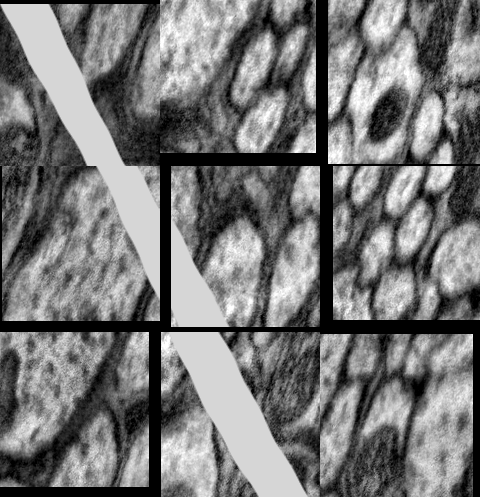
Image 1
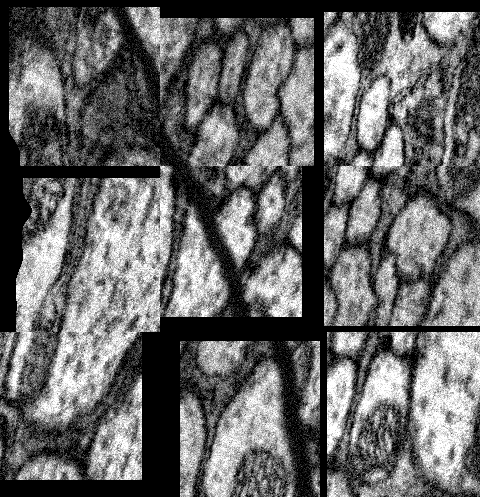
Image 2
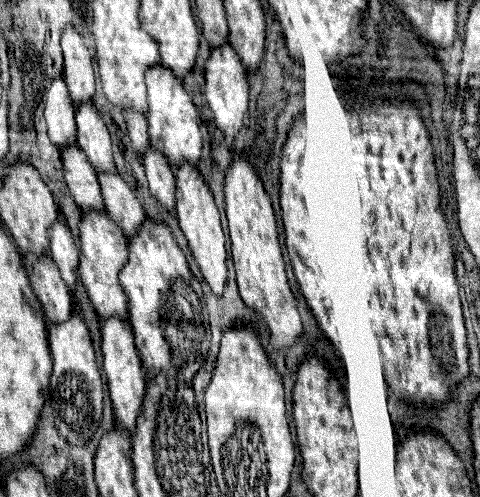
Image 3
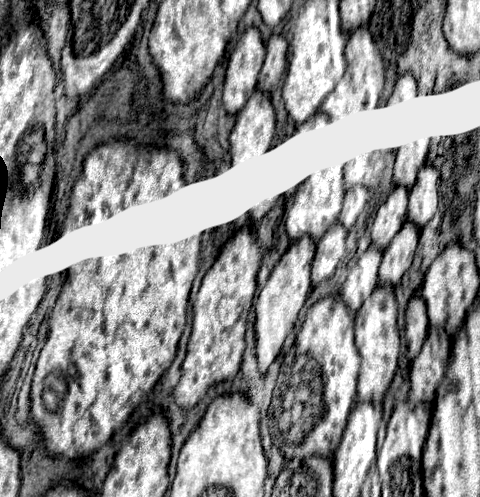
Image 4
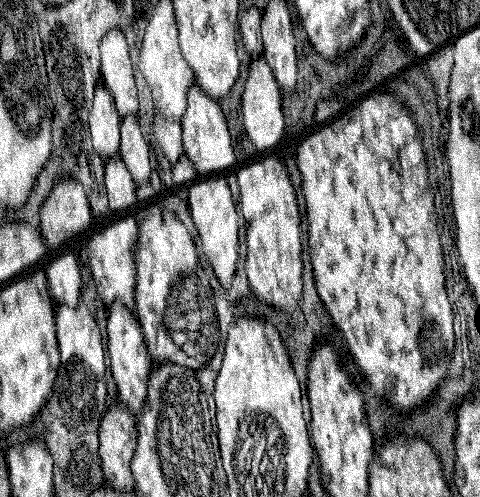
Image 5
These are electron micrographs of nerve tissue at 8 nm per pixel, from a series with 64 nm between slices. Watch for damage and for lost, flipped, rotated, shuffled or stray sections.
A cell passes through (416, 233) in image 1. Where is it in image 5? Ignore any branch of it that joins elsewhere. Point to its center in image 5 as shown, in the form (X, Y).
(121, 189)

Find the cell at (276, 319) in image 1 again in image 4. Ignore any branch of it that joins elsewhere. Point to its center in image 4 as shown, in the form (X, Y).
(288, 288)

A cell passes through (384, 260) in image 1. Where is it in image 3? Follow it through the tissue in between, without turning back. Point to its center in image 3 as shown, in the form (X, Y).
(122, 208)

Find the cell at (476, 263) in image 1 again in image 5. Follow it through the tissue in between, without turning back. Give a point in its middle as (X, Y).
(64, 217)

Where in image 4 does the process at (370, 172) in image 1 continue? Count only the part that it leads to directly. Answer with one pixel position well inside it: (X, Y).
(354, 201)

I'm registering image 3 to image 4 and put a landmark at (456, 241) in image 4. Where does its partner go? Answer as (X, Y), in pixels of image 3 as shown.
(23, 154)

